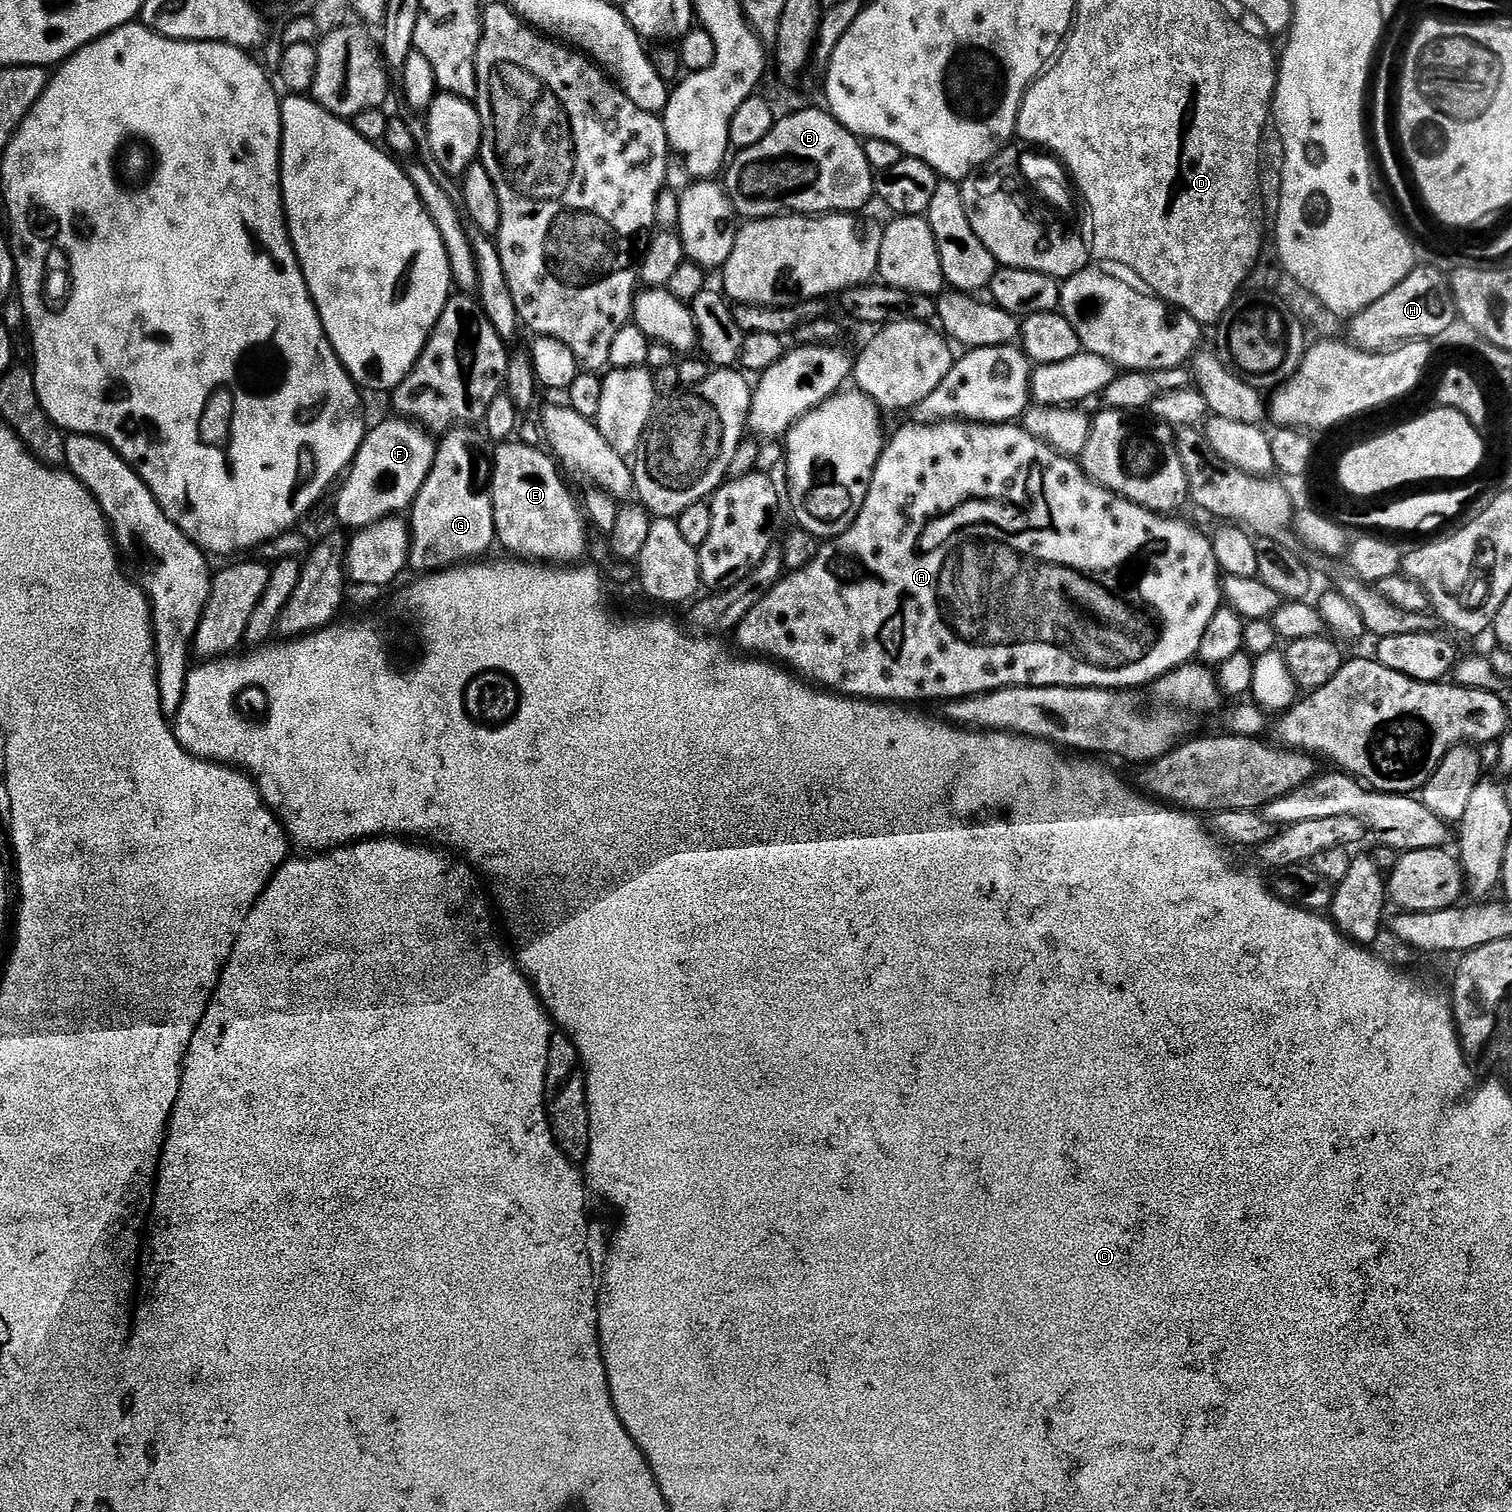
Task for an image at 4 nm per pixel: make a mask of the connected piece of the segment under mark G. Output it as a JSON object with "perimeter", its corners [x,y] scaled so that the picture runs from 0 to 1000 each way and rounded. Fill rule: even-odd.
{"perimeter":[[[302,282],[289,293],[288,306],[270,341],[270,374],[273,379],[288,378],[319,368],[317,367],[327,359],[325,329],[319,325],[323,319],[323,307],[313,294],[316,290],[314,286],[310,282]]]}

